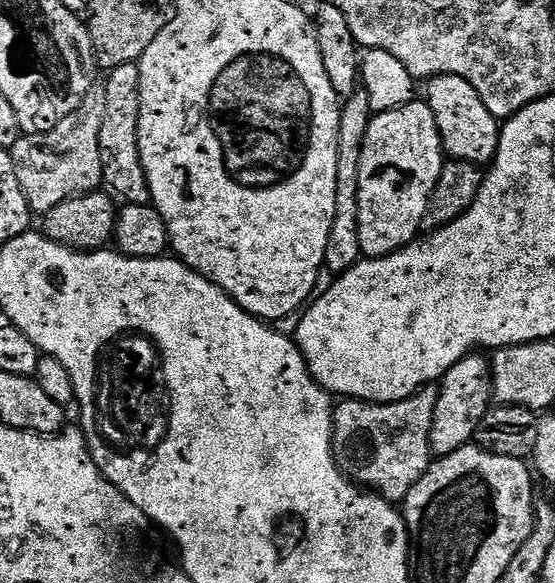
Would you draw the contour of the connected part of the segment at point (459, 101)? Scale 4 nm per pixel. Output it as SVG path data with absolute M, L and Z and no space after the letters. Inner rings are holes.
M438 74L435 78L425 79L424 86L424 101L436 116L436 128L440 132L443 151L456 162L493 162L498 147L500 122L492 116L492 112L488 112L484 100L480 100L480 92L476 92L468 80L451 74Z

